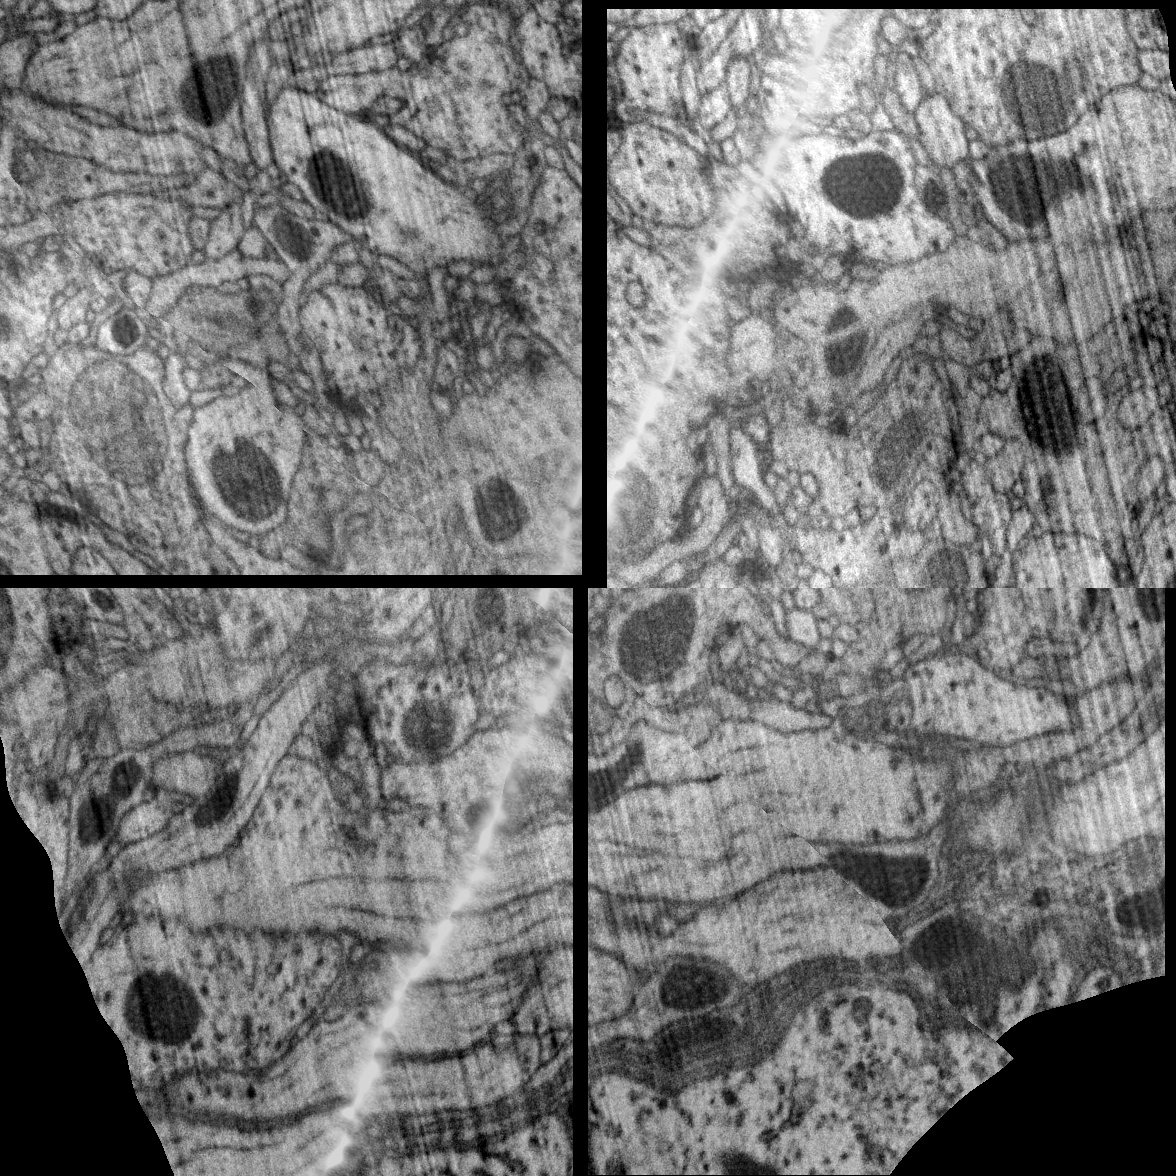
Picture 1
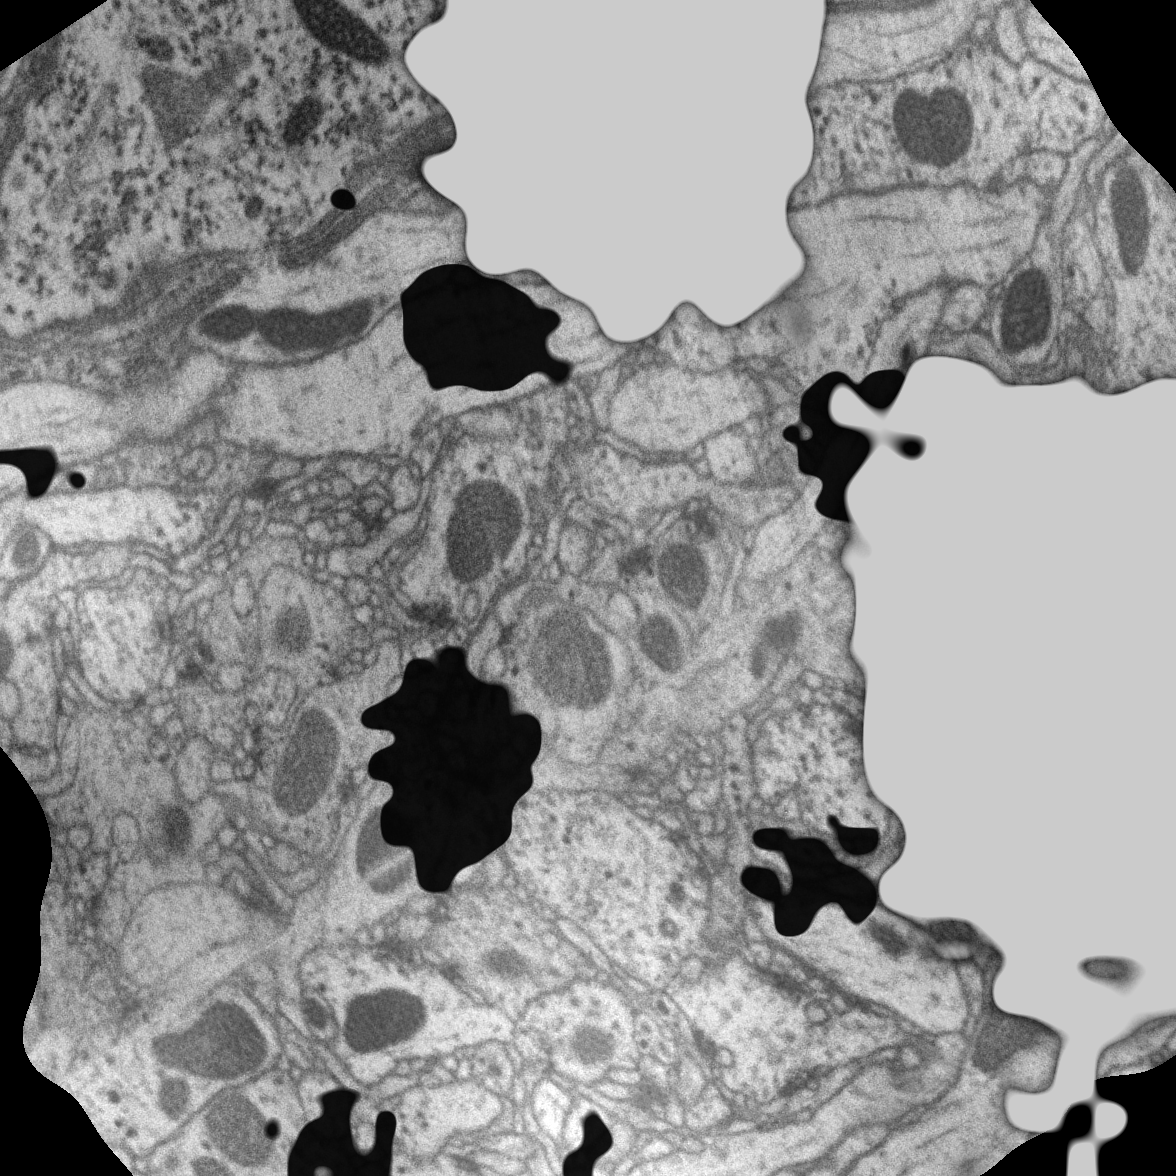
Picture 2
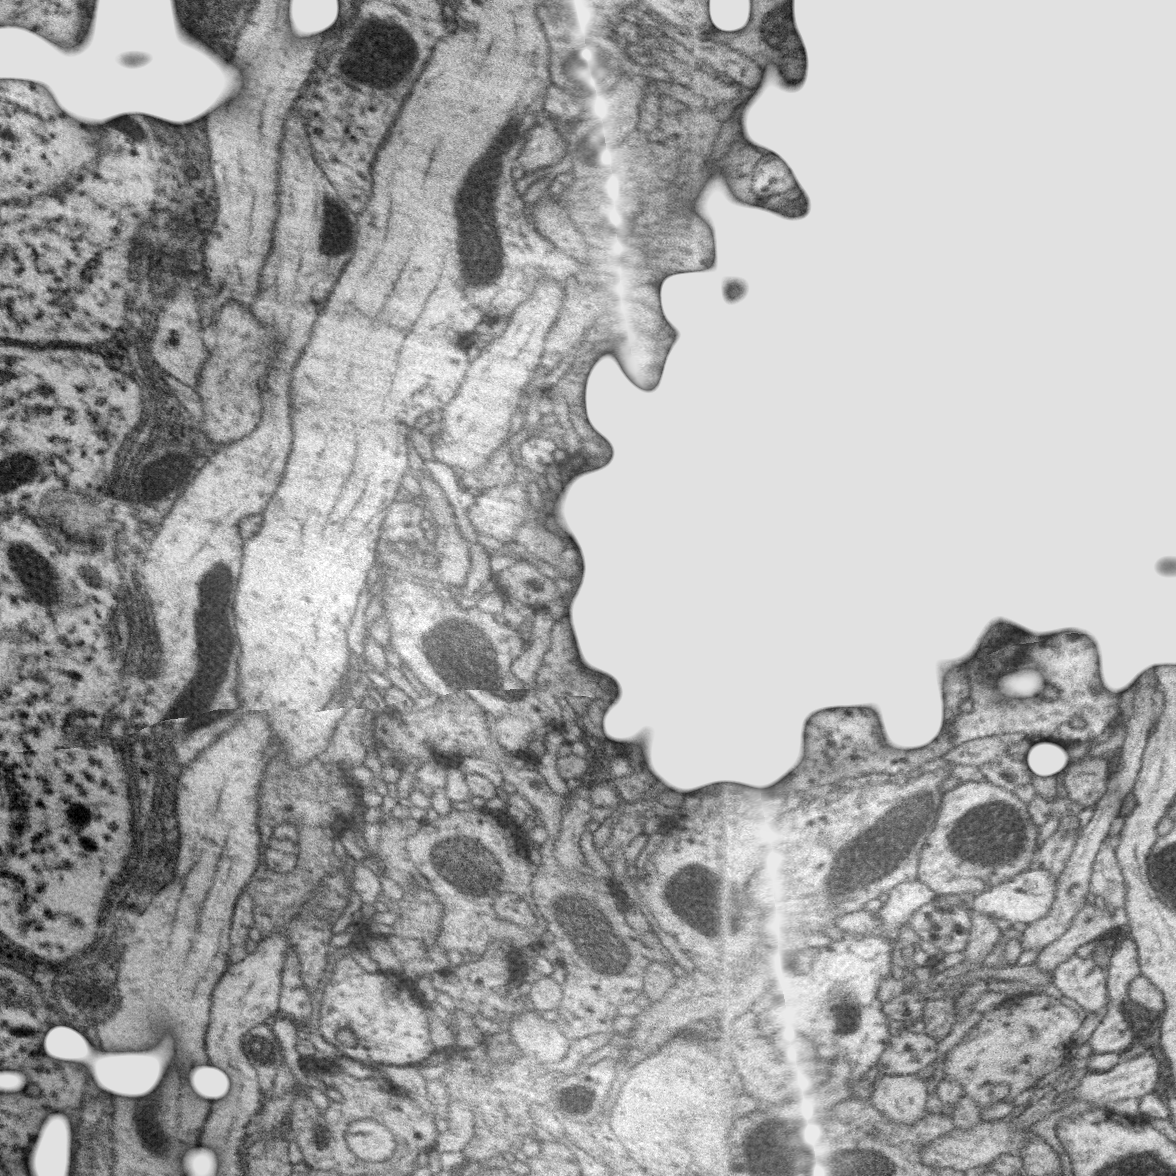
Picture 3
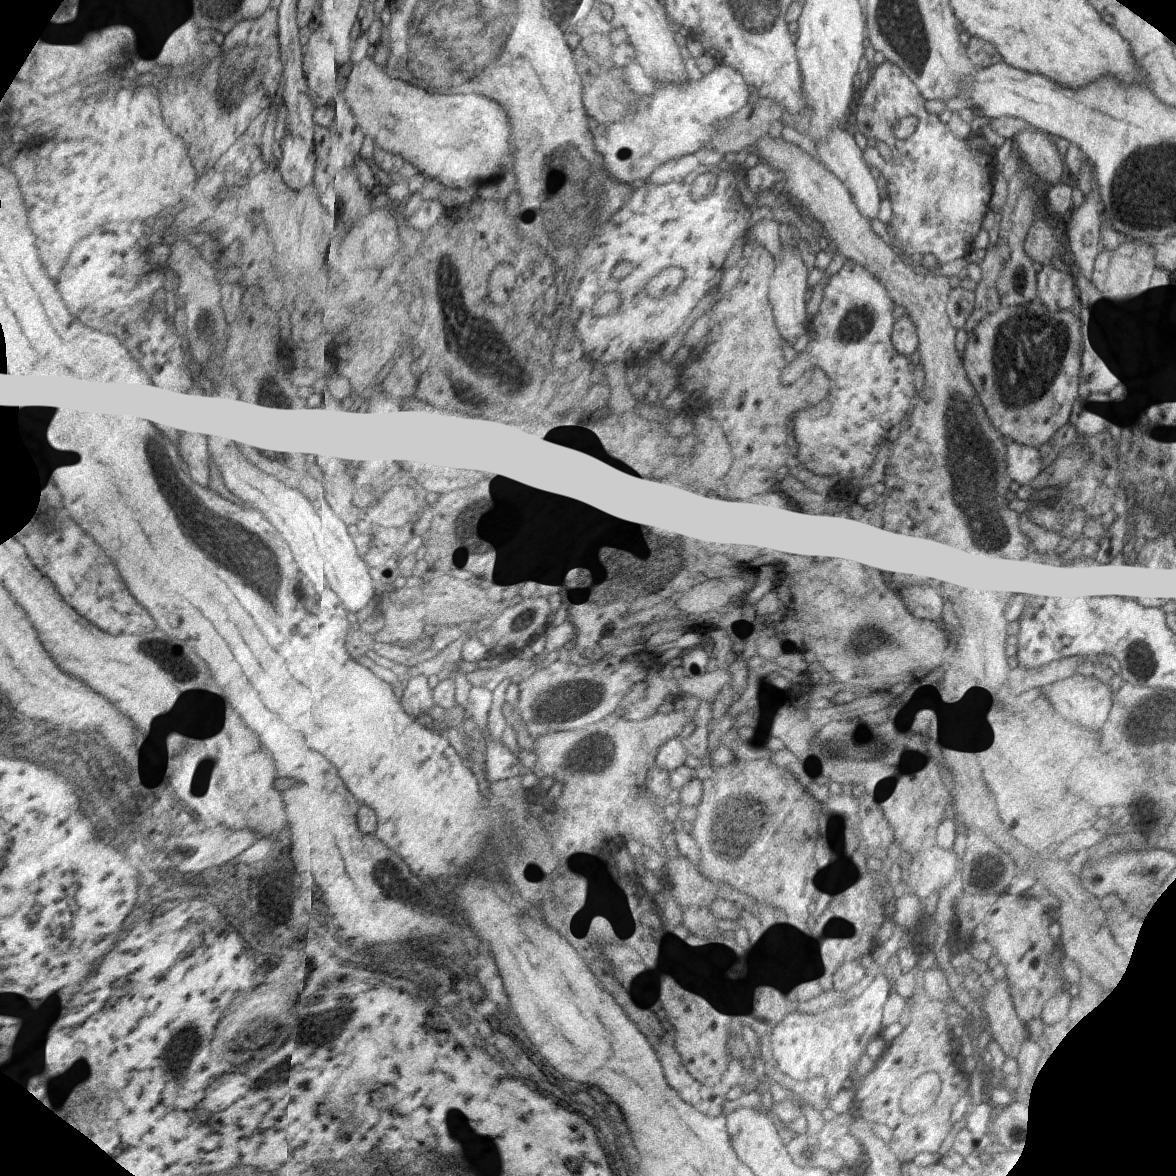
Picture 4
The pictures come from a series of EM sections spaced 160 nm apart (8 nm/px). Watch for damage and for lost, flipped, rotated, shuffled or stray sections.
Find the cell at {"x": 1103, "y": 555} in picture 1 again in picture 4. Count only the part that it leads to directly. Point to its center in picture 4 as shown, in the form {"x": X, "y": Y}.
{"x": 834, "y": 1047}

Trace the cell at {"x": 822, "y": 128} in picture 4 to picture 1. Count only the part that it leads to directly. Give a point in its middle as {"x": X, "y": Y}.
{"x": 383, "y": 194}

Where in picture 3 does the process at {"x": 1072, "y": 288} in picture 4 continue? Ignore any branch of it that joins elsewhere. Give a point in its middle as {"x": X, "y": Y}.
{"x": 1054, "y": 855}

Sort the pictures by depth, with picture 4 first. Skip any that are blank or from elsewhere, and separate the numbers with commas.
4, 3, 2, 1

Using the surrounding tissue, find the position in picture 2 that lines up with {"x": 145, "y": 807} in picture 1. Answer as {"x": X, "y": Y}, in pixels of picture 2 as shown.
{"x": 985, "y": 321}

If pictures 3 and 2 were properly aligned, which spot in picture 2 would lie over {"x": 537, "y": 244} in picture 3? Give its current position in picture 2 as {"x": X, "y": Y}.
{"x": 861, "y": 360}

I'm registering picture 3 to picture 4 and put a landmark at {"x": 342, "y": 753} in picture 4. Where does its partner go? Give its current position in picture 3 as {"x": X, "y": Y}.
{"x": 303, "y": 464}

